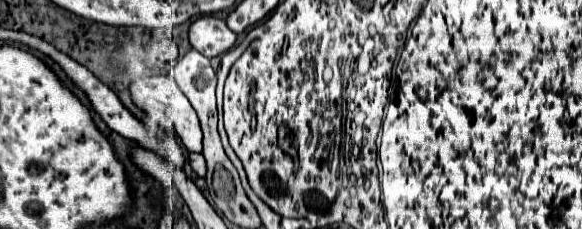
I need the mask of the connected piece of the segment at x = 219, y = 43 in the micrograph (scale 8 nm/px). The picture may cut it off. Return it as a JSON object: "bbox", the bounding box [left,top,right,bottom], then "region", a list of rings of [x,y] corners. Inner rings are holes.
{"bbox":[189,16,237,58],"region":[[[199,16],[189,26],[191,48],[201,52],[207,58],[225,54],[237,40],[237,34],[231,32],[225,20],[215,16]]]}

